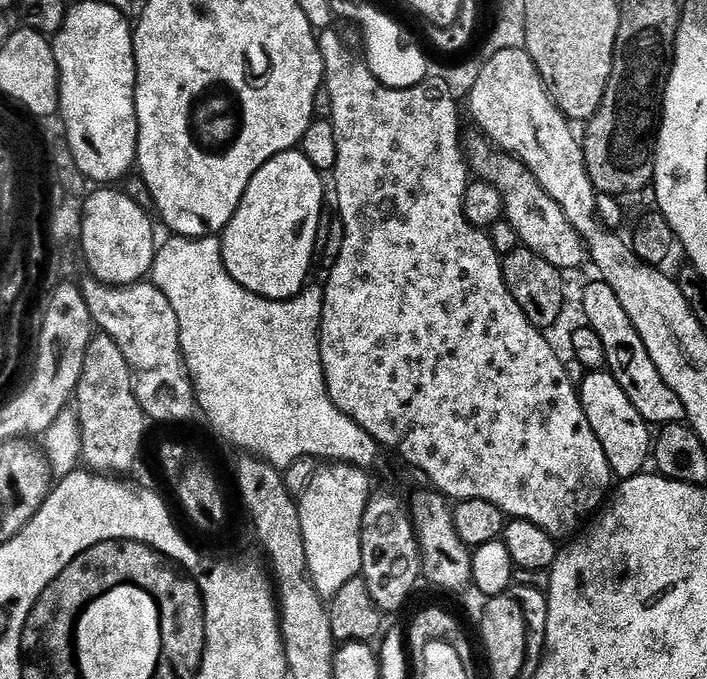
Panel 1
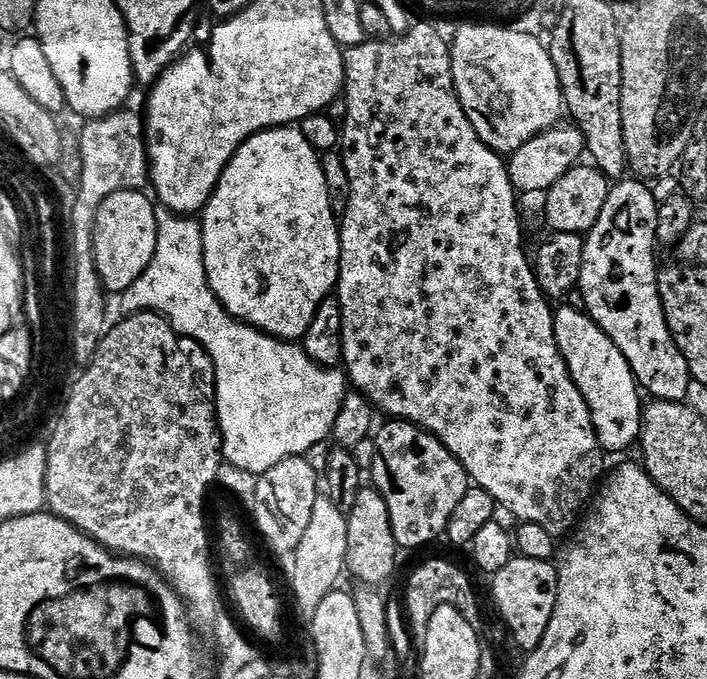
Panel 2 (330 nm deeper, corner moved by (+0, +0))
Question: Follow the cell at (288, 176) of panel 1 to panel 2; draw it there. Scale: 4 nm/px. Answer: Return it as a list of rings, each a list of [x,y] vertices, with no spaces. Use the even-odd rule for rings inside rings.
[[[285,126],[282,128],[267,128],[258,132],[247,141],[230,158],[228,165],[222,170],[216,189],[202,209],[200,238],[204,243],[204,274],[208,286],[218,302],[228,315],[251,328],[257,328],[268,336],[275,336],[281,342],[296,342],[303,337],[308,324],[315,316],[322,301],[330,296],[335,289],[340,270],[340,229],[337,213],[332,213],[332,196],[328,193],[328,180],[324,177],[324,168],[320,165],[321,157],[317,151],[306,142],[299,127]]]

